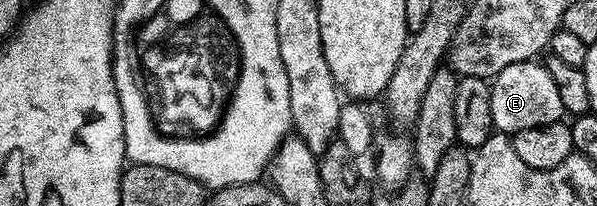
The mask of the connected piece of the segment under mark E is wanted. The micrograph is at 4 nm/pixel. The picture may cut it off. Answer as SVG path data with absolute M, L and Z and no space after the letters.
M530 60L503 68L491 82L491 120L494 131L512 136L523 128L543 128L566 117L563 100L555 89L551 72L540 61Z

